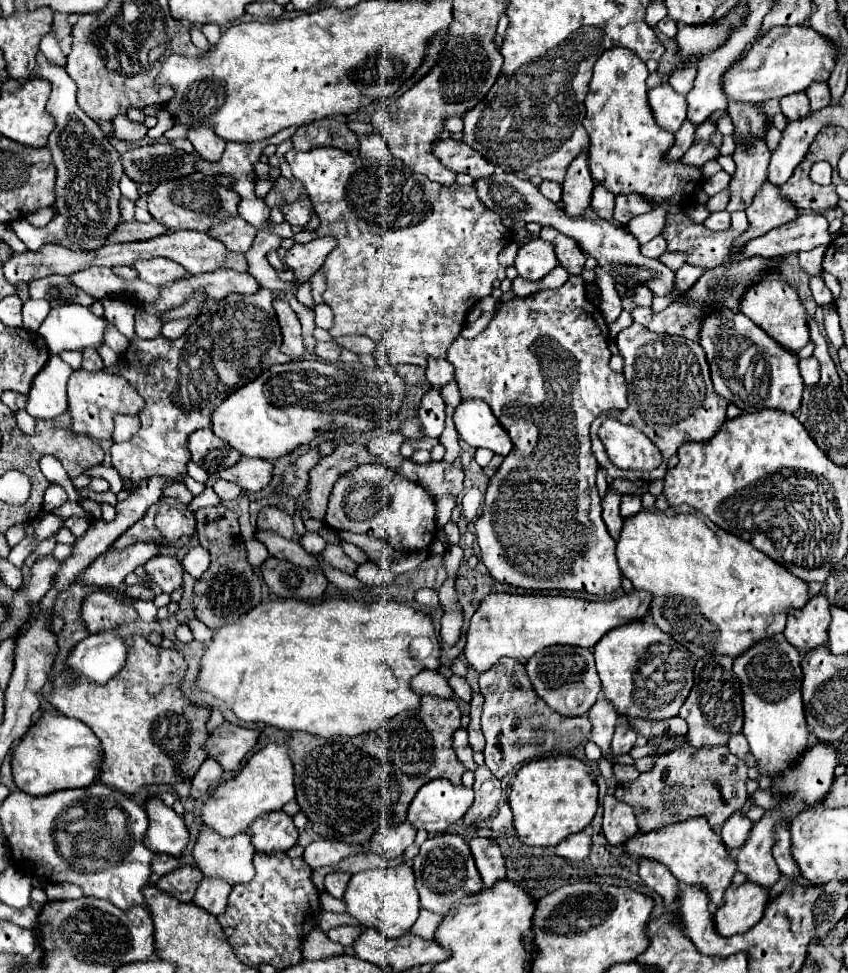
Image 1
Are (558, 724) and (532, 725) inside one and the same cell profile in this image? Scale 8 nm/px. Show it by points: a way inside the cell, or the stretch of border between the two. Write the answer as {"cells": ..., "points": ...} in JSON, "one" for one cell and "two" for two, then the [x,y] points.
{"cells":"one","points":[[545,722]]}

